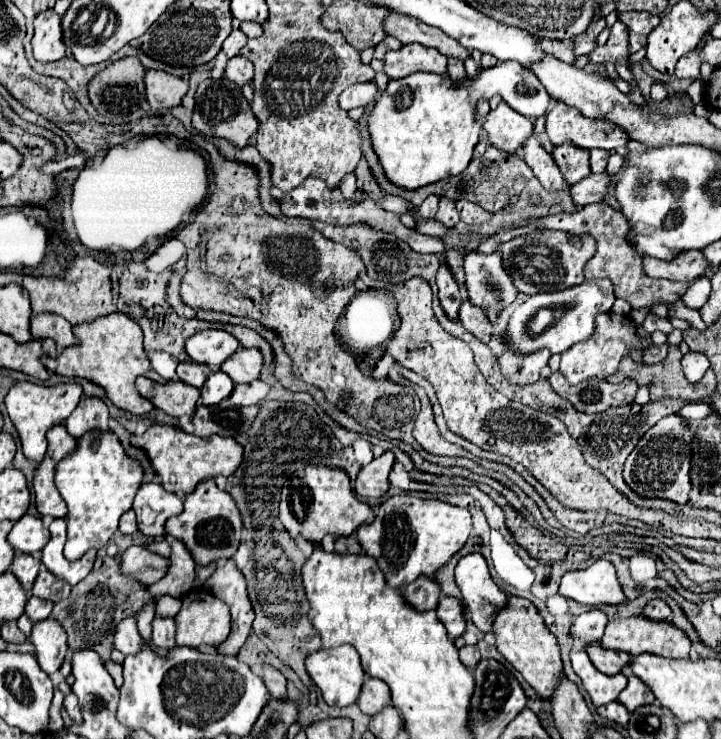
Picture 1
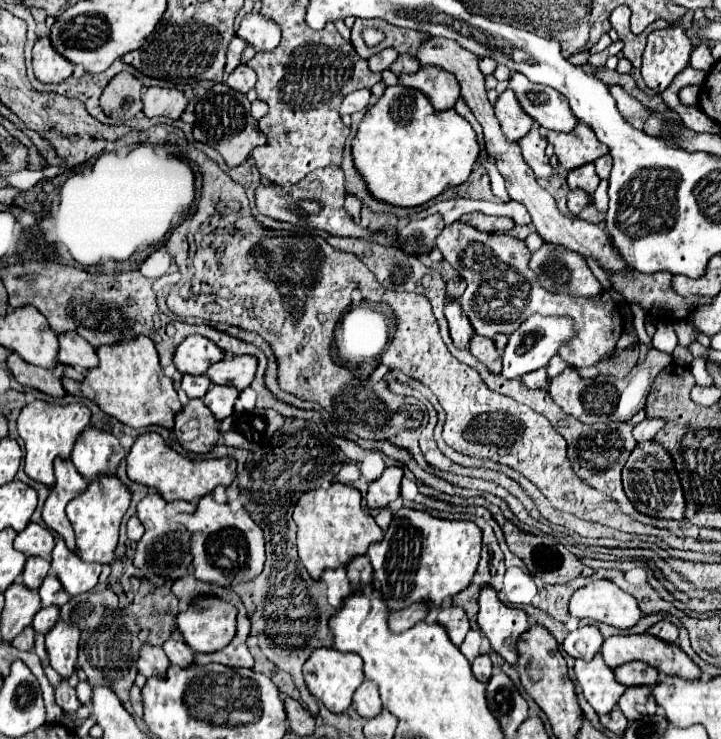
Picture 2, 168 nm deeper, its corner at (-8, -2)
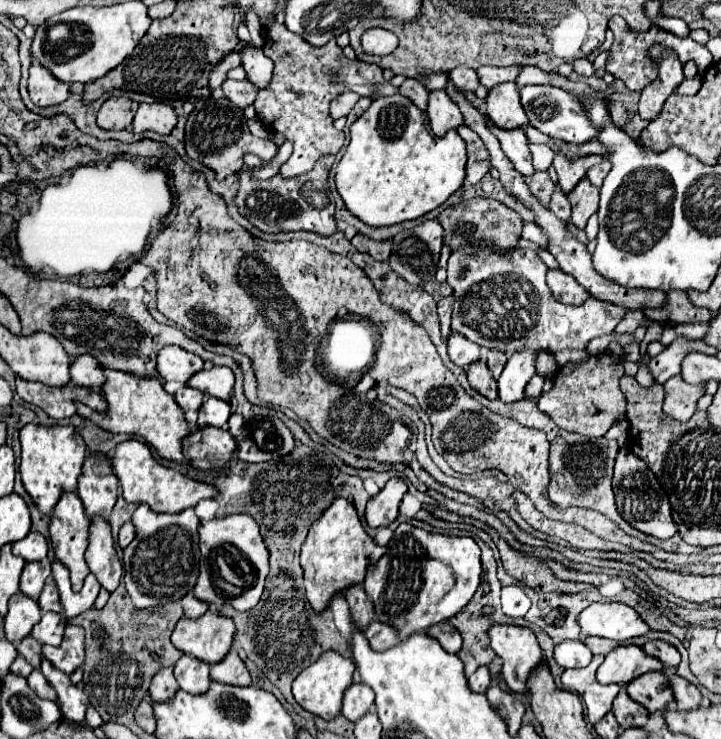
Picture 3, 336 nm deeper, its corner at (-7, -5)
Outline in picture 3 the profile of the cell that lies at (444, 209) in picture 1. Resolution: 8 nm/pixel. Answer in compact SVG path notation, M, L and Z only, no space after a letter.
M459 248L451 252L447 264L447 284L451 286L455 296L451 330L483 348L501 350L507 356L511 356L515 350L545 350L545 352L557 352L563 348L585 350L591 338L611 334L615 326L623 320L625 310L621 306L599 302L595 298L587 298L581 306L561 304L559 300L555 300L545 282L547 270L549 268L539 258L537 250L531 248L515 248L509 252L493 252L493 250L473 252L473 248Z

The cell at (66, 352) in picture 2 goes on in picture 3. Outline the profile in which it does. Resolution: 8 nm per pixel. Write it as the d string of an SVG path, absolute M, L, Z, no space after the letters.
M83 354L73 360L71 364L71 380L75 386L81 388L91 388L91 390L101 390L105 382L103 366L89 354Z

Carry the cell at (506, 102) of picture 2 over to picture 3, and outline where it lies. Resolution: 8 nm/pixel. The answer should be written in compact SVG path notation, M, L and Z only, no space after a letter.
M515 82L493 86L485 100L487 100L487 116L495 122L495 126L511 130L527 124L527 116L523 112Z

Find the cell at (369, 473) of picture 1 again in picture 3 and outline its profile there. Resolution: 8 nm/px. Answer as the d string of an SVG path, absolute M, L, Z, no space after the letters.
M391 478L385 488L367 502L367 514L365 520L369 528L379 528L379 526L389 526L391 522L397 520L397 510L401 504L403 494L407 492L407 486L401 478Z

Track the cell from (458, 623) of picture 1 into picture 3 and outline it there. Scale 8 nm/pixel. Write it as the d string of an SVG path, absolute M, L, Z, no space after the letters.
M441 622L441 624L435 624L427 630L427 634L431 638L435 638L443 650L451 652L451 654L457 654L461 650L461 634L449 624L449 622Z

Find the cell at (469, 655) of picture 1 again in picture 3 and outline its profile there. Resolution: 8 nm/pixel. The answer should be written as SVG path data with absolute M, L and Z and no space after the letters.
M481 666L481 668L477 668L471 676L469 676L469 688L473 690L473 692L487 692L487 688L489 688L489 670L487 670L487 666Z

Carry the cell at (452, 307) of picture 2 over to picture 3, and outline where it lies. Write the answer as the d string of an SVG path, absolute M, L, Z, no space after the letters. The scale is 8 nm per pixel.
M451 334L447 340L447 348L449 348L449 358L453 360L453 364L463 370L467 370L467 366L475 364L481 358L479 346L475 346L461 334Z

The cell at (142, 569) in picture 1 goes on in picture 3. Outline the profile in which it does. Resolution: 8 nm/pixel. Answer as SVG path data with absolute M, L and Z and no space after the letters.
M189 592L187 598L181 600L181 606L183 606L187 618L199 618L199 616L203 616L203 614L207 612L207 608L209 608L209 604L203 604L203 602L195 600L195 598L193 598L193 592Z

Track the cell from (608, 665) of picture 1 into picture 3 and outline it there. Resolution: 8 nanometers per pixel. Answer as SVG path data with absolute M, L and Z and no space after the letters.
M647 672L629 682L625 688L635 702L647 708L649 714L665 712L669 704L675 702L669 678L663 672Z

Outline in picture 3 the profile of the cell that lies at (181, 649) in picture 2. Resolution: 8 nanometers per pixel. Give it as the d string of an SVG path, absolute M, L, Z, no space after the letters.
M185 654L175 664L175 678L179 682L179 688L183 688L183 692L205 694L209 690L209 684L211 684L209 664Z

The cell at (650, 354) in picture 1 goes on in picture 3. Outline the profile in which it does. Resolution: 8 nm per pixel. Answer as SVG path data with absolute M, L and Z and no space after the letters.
M599 354L599 356L589 356L589 360L579 362L579 364L565 364L559 368L559 372L553 378L553 388L549 392L543 392L537 398L537 408L545 412L557 426L569 432L577 432L583 436L599 438L603 436L617 420L617 416L625 414L625 398L619 392L619 378L623 376L623 364L621 360L615 360L611 354Z

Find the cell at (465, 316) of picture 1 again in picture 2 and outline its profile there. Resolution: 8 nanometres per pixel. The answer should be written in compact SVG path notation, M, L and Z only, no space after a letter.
M474 333L468 347L470 347L470 351L472 351L492 373L500 373L500 369L502 369L502 359L500 359L500 353L498 353L498 349L496 349L494 339Z

